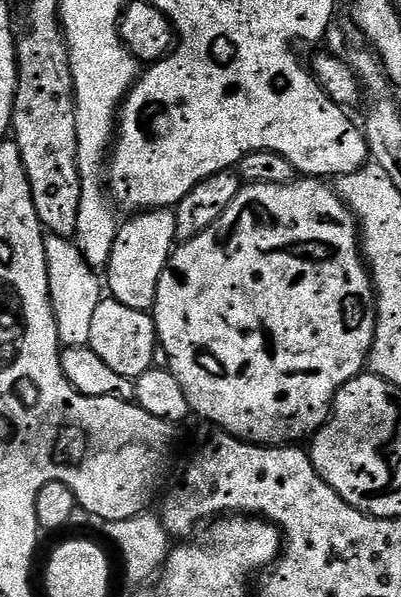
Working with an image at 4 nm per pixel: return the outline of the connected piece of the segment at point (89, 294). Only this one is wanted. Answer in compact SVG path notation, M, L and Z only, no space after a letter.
M48 234L44 238L43 244L45 245L45 261L49 277L49 297L57 321L59 342L64 348L85 347L89 341L93 312L105 297L104 284L79 252L78 243L71 239L62 239Z

